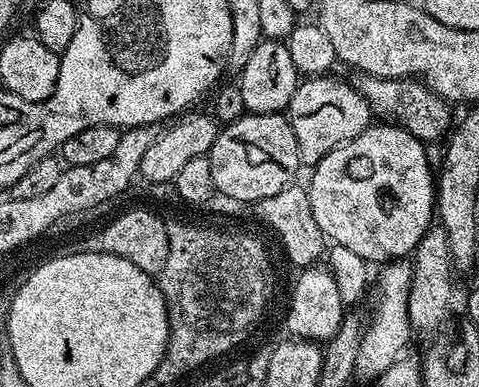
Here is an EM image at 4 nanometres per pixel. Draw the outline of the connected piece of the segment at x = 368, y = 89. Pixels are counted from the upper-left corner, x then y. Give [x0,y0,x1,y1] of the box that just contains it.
[356,74,452,144]

